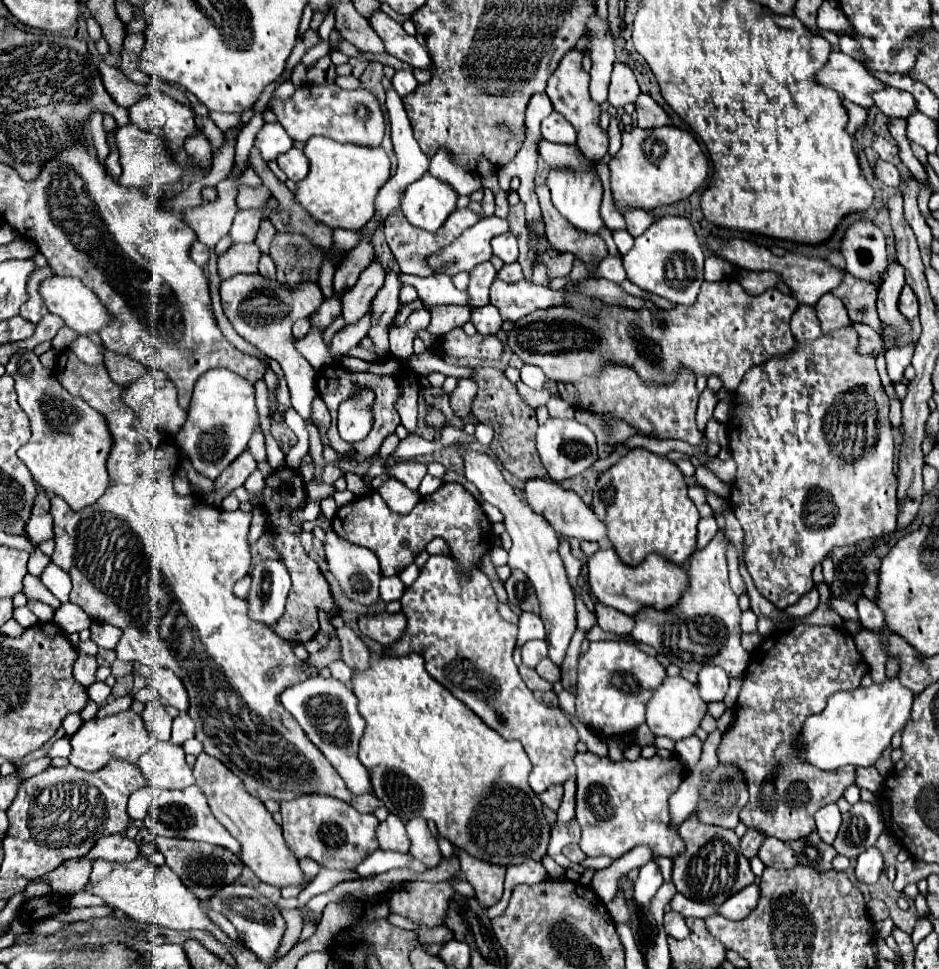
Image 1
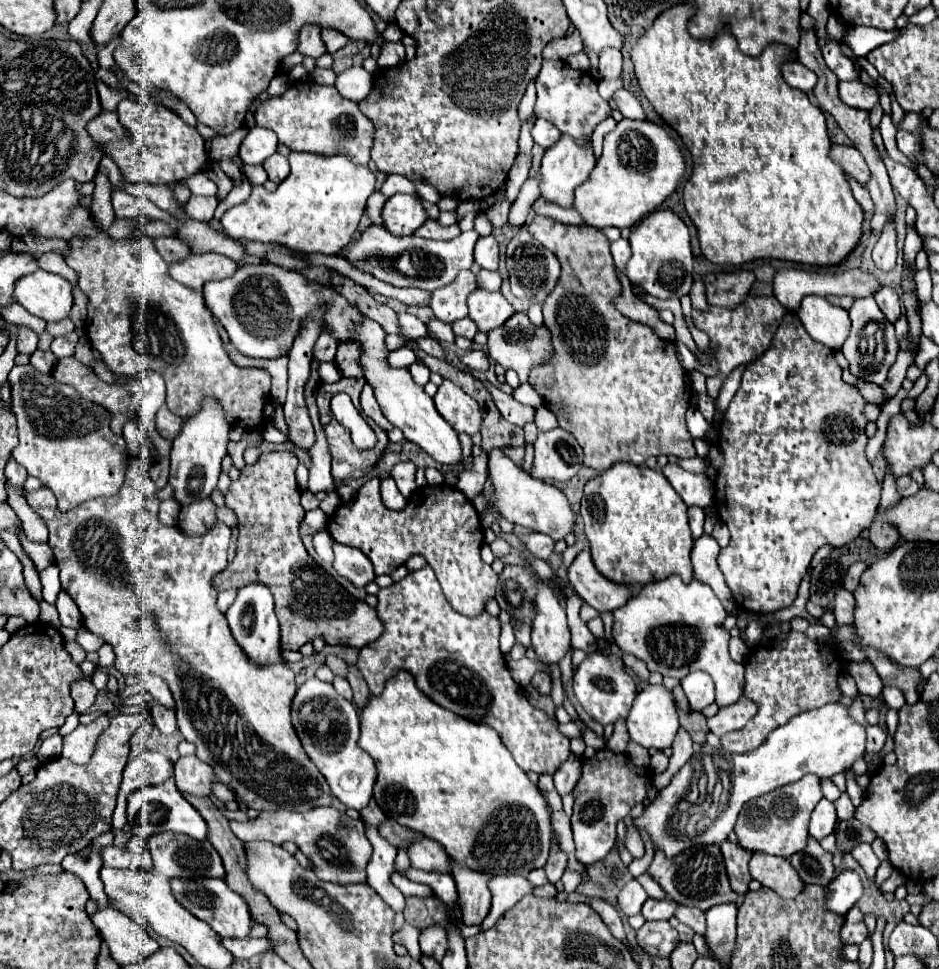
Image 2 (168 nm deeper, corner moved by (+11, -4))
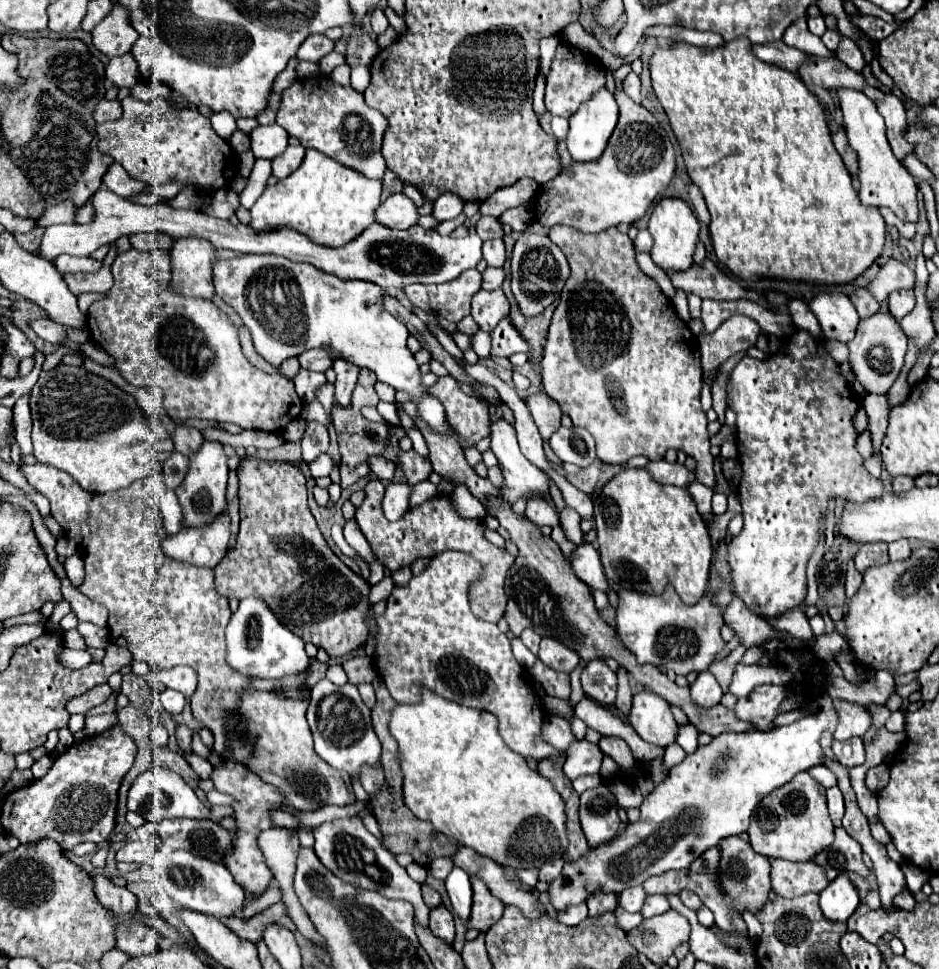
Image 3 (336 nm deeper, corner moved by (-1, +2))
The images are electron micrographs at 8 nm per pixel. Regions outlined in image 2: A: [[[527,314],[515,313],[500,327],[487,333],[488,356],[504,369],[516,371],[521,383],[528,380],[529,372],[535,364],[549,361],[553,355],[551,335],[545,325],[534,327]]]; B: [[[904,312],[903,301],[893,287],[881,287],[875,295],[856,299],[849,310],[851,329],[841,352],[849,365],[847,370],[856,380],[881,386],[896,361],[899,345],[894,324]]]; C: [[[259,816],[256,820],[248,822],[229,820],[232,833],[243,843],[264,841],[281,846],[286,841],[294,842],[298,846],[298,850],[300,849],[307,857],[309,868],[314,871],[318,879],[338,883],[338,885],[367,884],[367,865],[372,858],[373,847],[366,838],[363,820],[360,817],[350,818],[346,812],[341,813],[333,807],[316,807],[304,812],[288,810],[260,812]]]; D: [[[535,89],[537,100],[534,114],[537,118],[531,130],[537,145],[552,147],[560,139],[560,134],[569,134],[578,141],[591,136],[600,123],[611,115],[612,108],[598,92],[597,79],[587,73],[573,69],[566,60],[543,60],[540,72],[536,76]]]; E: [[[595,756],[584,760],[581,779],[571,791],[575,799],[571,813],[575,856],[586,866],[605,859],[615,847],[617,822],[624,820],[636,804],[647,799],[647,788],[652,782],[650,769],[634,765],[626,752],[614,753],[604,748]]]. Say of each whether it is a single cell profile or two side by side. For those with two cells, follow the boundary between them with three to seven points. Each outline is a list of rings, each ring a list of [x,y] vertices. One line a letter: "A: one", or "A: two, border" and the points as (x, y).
A: one
B: two, border (873, 296), (879, 310), (892, 324)
C: one
D: two, border (537, 118), (544, 118), (550, 121), (561, 133)
E: one

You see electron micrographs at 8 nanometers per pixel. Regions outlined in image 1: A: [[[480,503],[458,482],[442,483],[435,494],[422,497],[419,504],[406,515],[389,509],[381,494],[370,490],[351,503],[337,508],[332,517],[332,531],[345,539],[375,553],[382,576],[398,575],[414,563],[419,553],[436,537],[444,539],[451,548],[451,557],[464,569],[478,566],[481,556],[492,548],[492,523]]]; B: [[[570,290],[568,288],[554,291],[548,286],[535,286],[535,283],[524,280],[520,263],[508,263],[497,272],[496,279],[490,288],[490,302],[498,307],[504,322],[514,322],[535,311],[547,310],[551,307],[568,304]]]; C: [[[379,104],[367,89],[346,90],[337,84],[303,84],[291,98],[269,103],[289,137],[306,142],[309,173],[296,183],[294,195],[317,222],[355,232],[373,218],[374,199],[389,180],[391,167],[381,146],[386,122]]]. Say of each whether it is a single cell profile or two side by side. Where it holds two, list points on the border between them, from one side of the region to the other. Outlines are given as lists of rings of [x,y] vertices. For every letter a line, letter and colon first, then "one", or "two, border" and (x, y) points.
A: one
B: two, border (496, 277), (498, 276), (509, 282), (523, 280)
C: two, border (305, 141), (313, 135), (321, 135), (339, 142), (352, 142), (361, 145), (380, 144)

